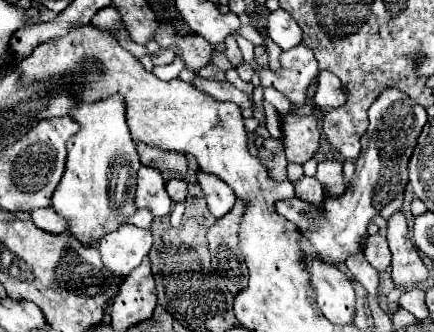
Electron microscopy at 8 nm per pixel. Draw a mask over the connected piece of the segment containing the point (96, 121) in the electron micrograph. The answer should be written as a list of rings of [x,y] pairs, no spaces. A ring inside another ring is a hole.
[[[120,95],[98,99],[98,103],[78,103],[70,115],[78,121],[80,131],[66,143],[66,171],[52,197],[52,207],[70,223],[70,235],[84,245],[96,247],[106,233],[116,231],[124,219],[136,211],[136,173],[142,163],[134,139],[130,139],[130,129],[126,127],[126,107]]]

